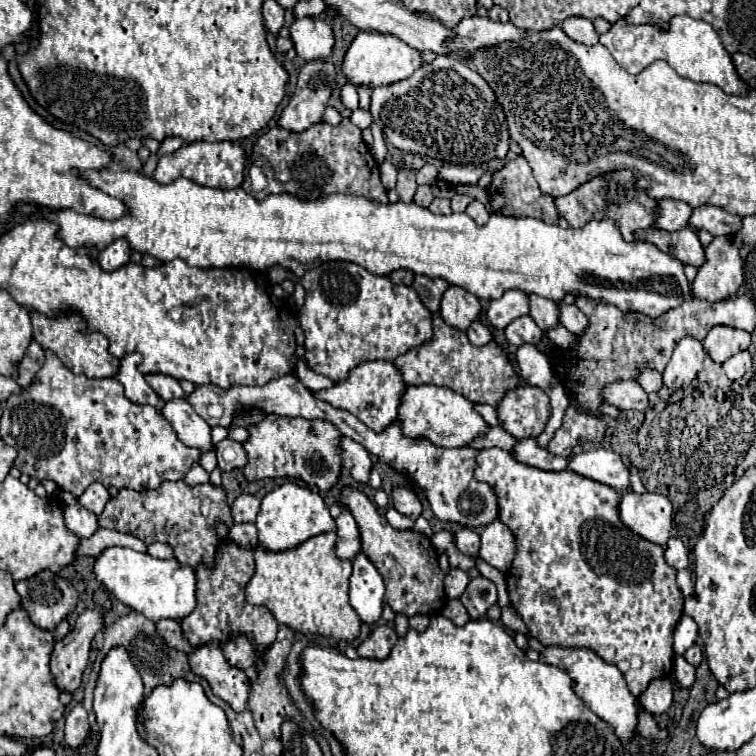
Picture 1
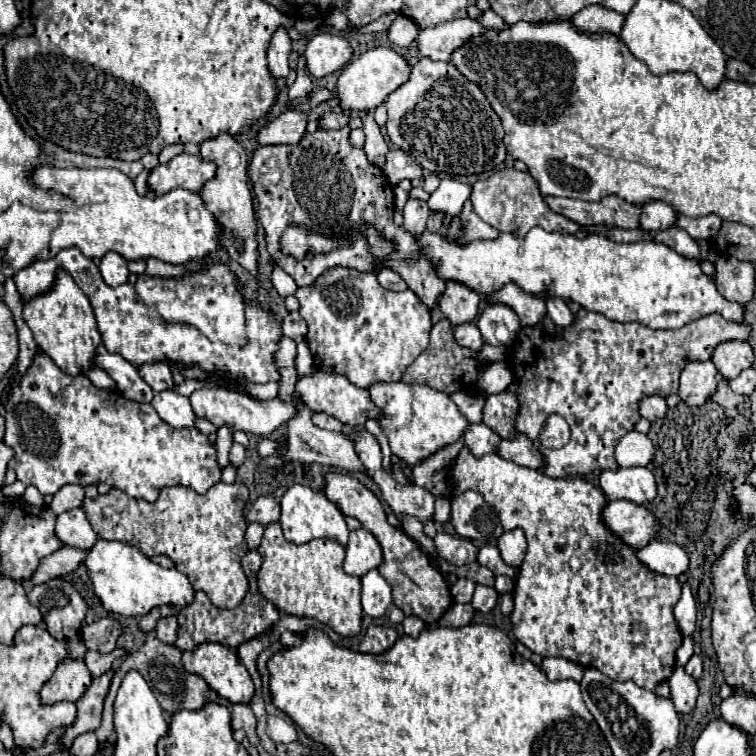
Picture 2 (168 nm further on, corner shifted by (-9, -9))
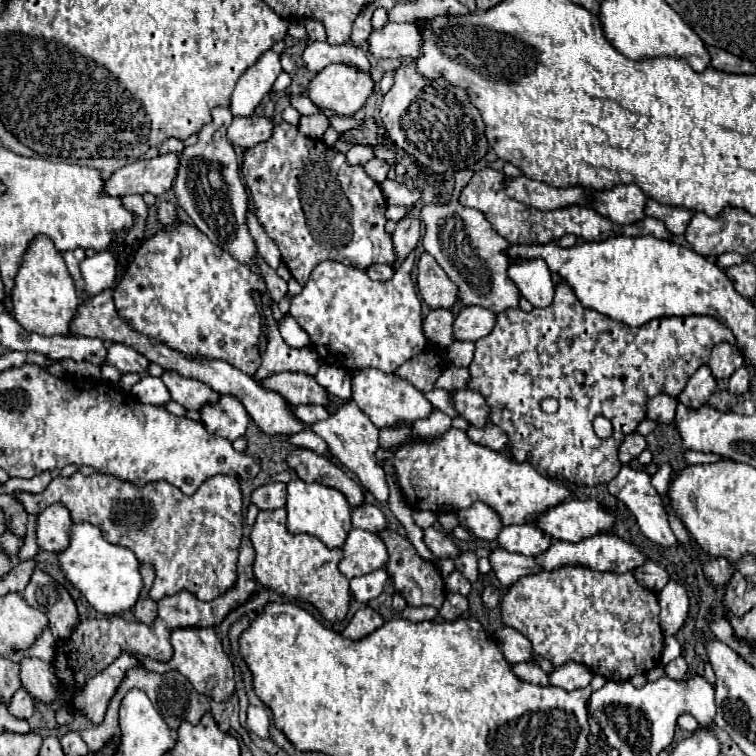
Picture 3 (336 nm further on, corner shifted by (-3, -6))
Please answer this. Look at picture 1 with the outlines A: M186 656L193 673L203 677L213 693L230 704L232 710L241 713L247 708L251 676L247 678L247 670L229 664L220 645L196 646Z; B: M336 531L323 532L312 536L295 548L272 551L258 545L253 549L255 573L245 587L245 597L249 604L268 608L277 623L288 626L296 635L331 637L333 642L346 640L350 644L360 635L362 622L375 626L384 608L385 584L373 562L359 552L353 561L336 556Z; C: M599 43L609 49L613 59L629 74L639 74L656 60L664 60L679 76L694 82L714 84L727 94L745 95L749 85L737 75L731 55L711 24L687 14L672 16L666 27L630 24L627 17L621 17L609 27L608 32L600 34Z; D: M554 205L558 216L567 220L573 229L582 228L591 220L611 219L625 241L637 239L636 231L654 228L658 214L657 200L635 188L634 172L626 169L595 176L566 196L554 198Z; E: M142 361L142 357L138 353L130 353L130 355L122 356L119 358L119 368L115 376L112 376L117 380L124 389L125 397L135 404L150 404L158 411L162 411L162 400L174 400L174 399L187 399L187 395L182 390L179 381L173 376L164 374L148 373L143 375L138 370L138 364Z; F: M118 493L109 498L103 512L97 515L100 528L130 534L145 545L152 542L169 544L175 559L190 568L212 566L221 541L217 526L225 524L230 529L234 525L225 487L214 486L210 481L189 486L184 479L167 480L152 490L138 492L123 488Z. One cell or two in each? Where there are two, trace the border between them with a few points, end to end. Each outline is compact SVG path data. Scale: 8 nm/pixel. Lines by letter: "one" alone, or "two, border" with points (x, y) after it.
A: one
B: two, border (352, 561), (347, 594), (350, 605), (362, 621)
C: one
D: one
E: two, border (144, 375), (146, 383), (162, 399)
F: one

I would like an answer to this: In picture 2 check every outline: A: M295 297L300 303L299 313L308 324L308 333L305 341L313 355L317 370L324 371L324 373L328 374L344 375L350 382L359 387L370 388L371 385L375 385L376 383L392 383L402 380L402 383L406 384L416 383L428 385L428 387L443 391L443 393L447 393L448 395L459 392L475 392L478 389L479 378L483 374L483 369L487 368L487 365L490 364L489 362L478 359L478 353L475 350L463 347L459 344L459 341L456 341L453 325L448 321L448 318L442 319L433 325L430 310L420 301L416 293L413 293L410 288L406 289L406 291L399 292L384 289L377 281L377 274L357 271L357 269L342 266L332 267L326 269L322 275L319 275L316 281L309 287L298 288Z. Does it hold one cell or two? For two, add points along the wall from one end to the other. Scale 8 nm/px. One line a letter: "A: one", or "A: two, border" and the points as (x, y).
A: two, border (433, 325), (428, 333), (427, 347), (403, 371), (401, 379)

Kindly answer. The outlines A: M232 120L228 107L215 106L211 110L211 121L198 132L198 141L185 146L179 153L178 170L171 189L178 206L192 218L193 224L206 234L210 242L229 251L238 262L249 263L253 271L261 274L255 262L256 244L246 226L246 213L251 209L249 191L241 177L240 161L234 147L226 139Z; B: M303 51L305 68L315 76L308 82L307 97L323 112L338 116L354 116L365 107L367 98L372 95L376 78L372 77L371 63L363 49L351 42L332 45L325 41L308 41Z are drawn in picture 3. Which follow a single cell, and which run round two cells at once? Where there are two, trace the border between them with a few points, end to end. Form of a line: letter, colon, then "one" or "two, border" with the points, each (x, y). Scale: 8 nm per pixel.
A: one
B: two, border (371, 73), (345, 63), (330, 63), (315, 75)

